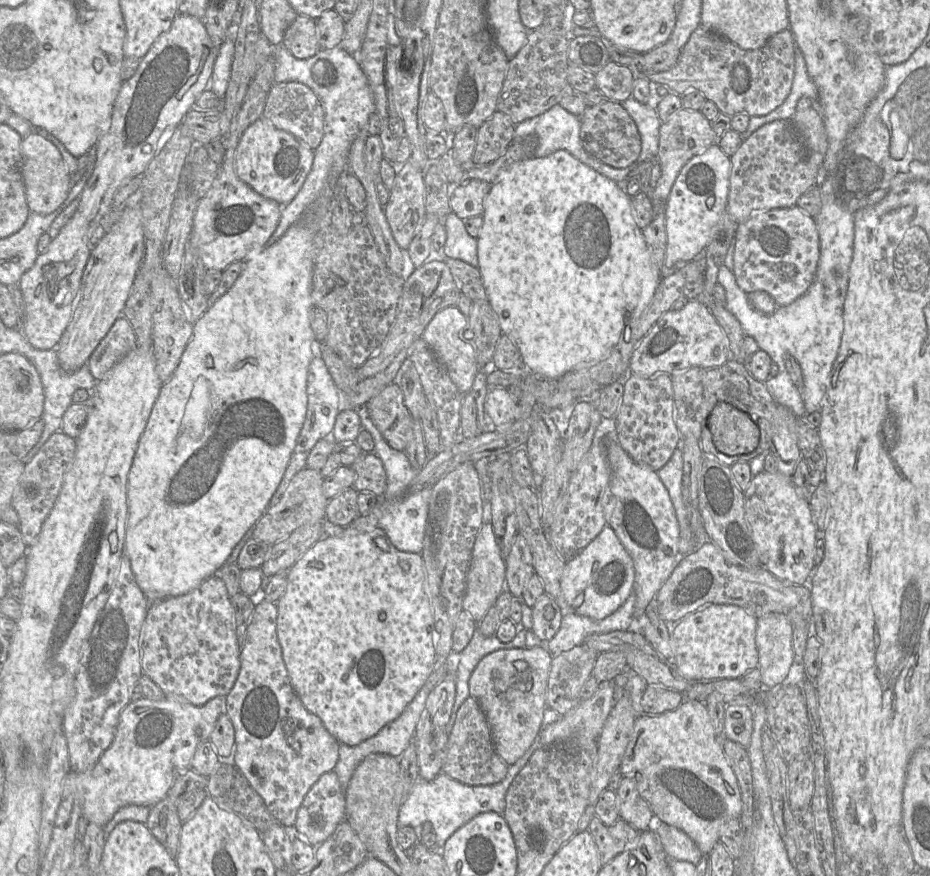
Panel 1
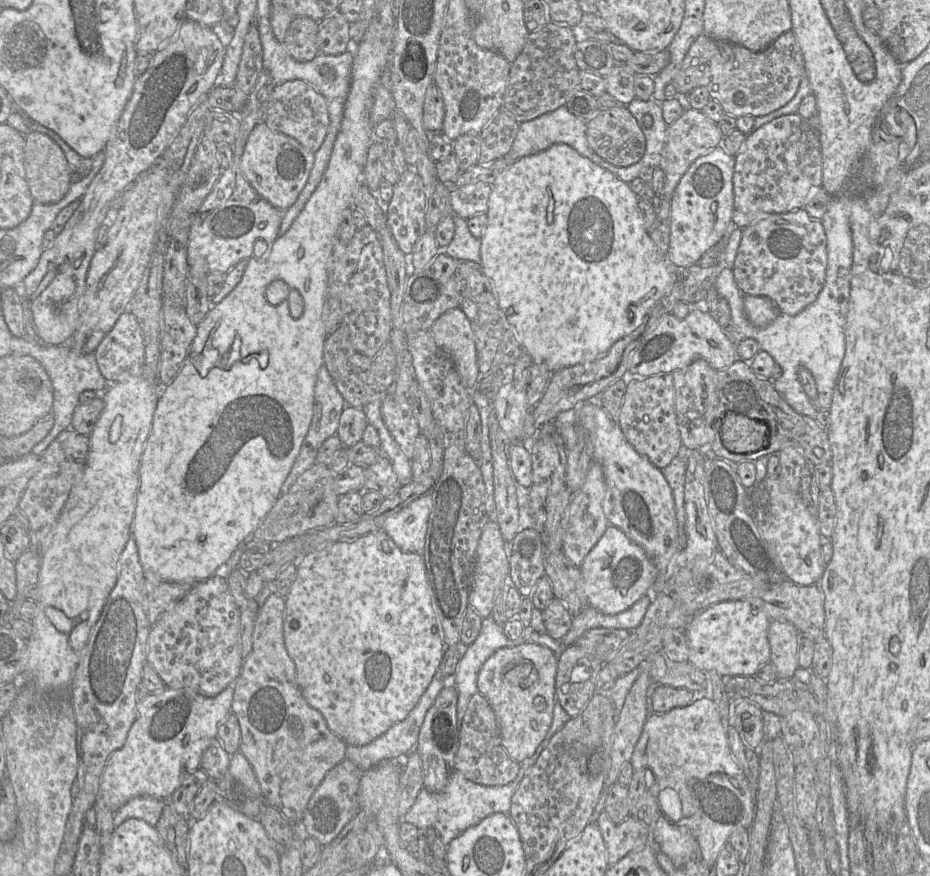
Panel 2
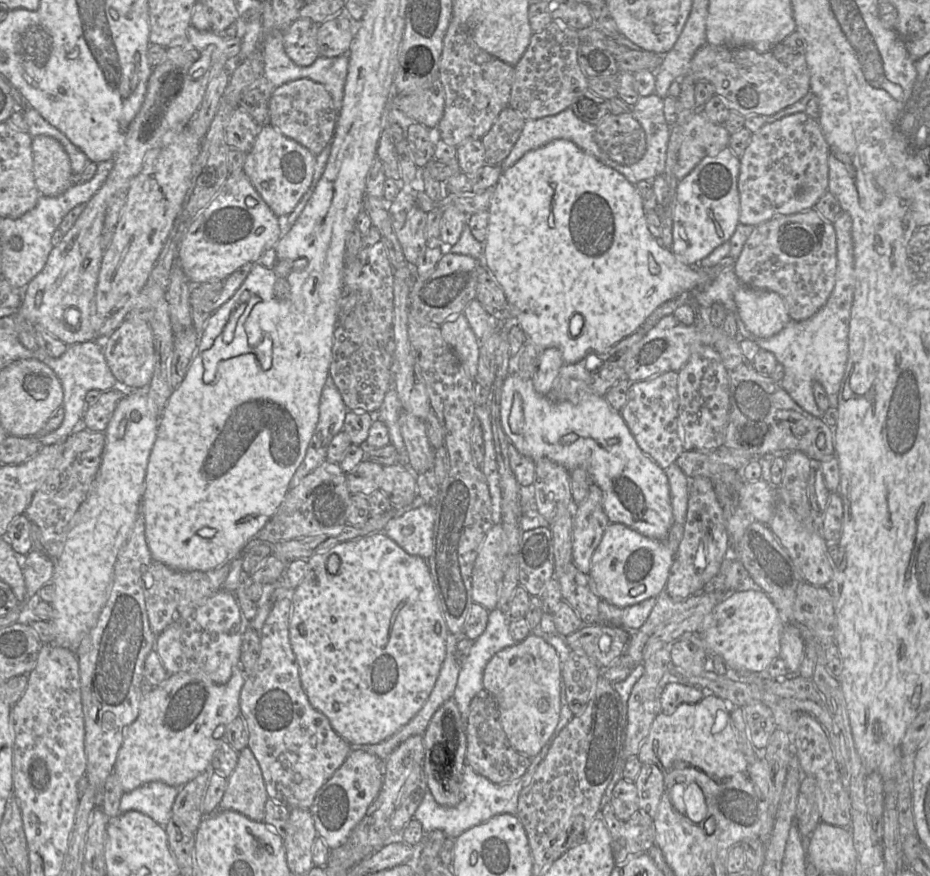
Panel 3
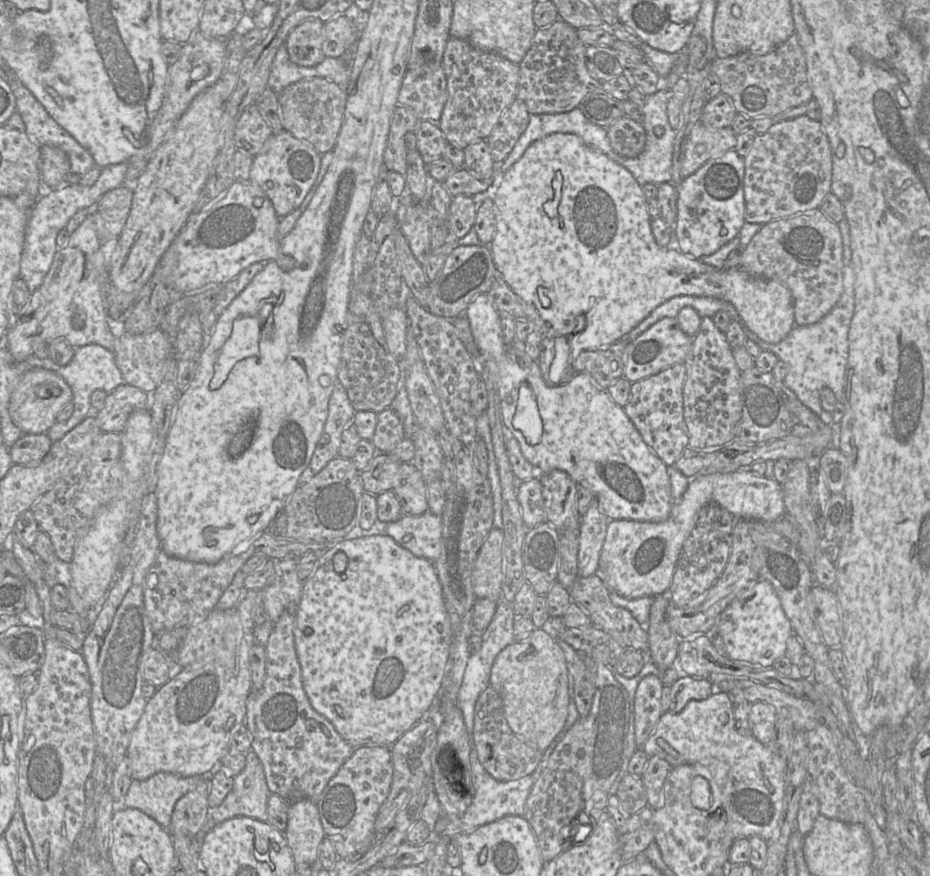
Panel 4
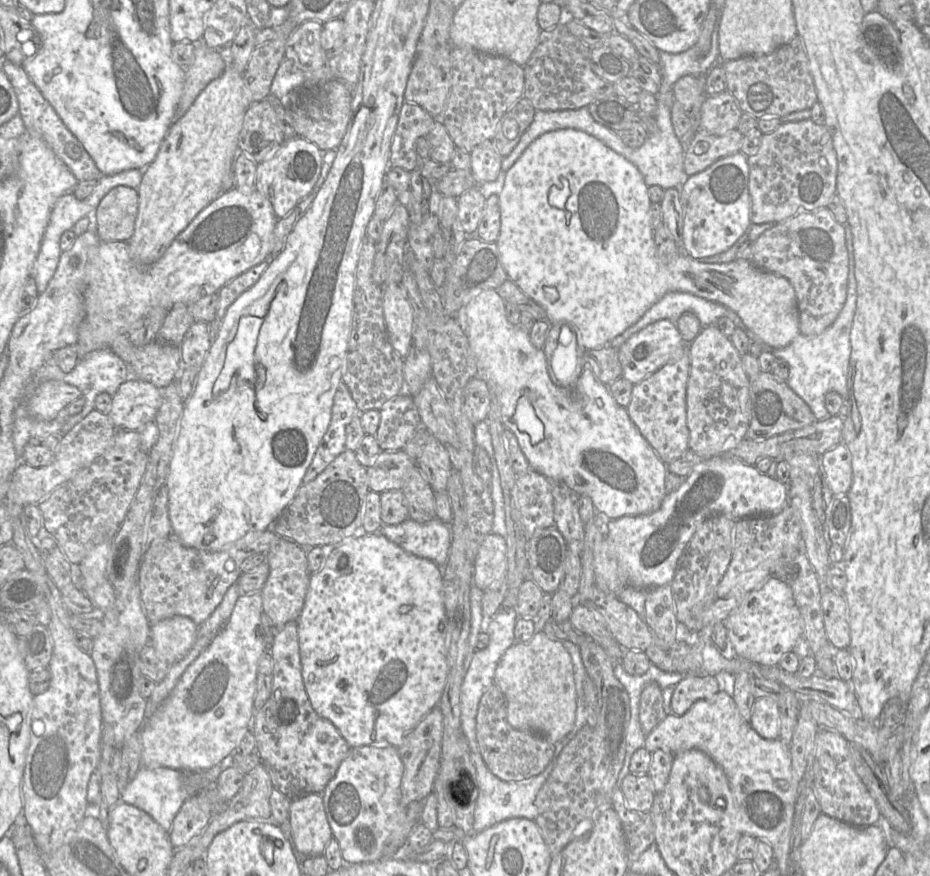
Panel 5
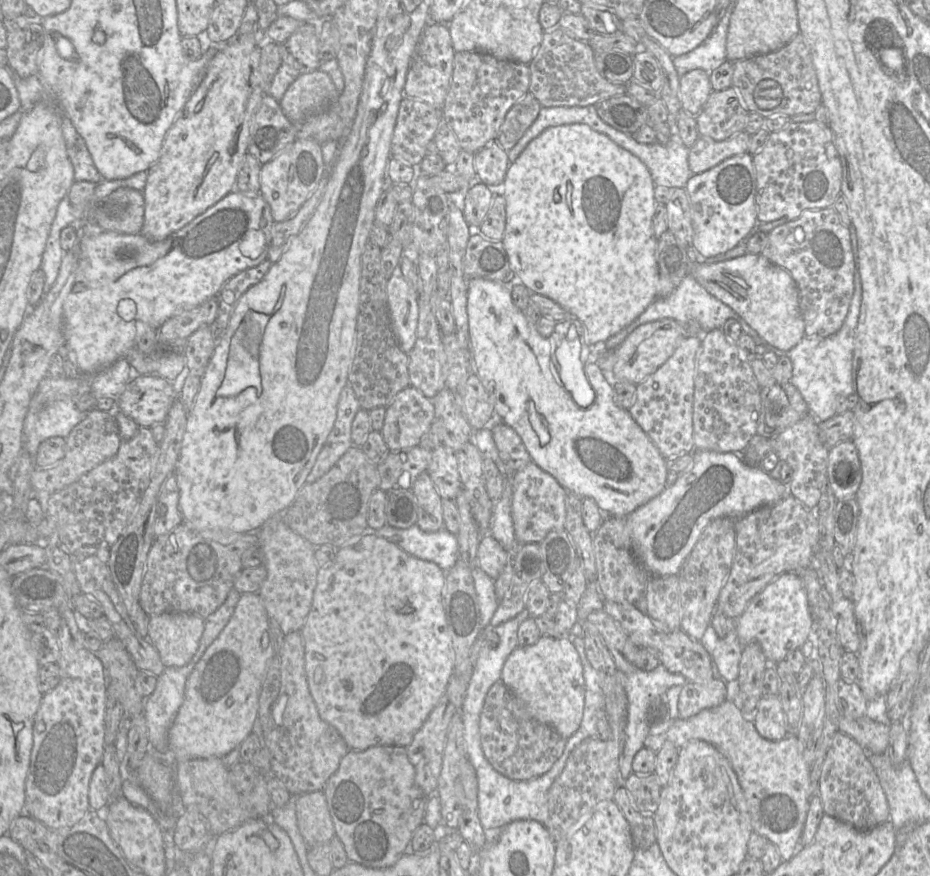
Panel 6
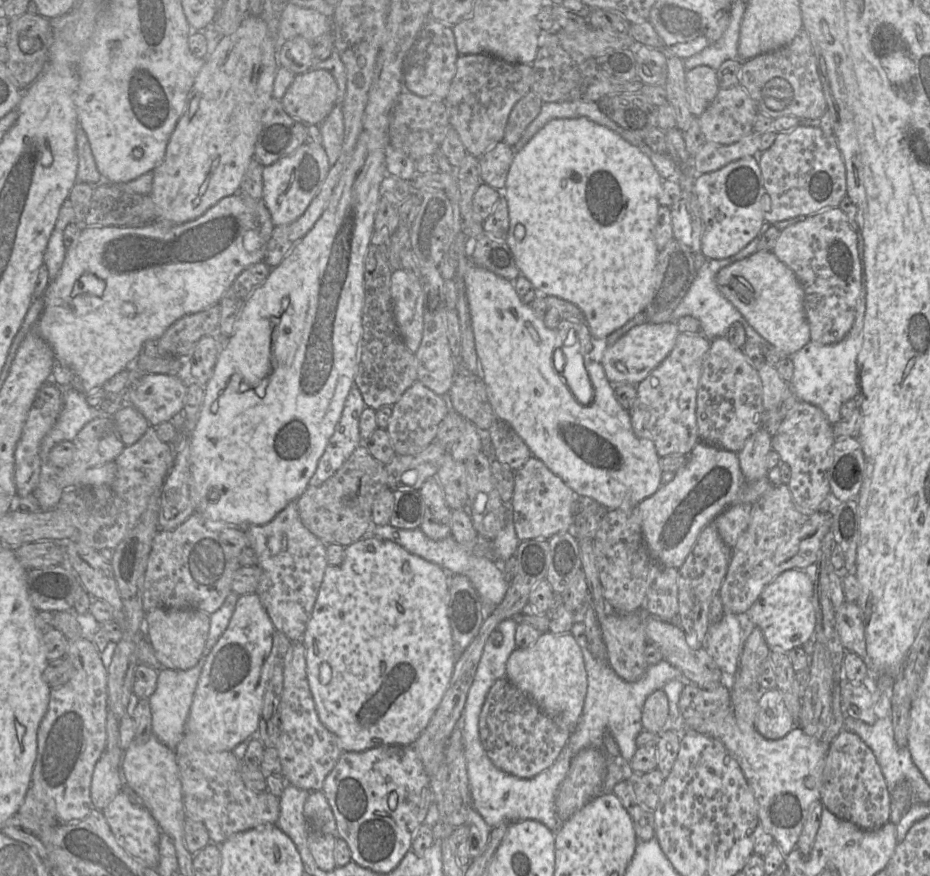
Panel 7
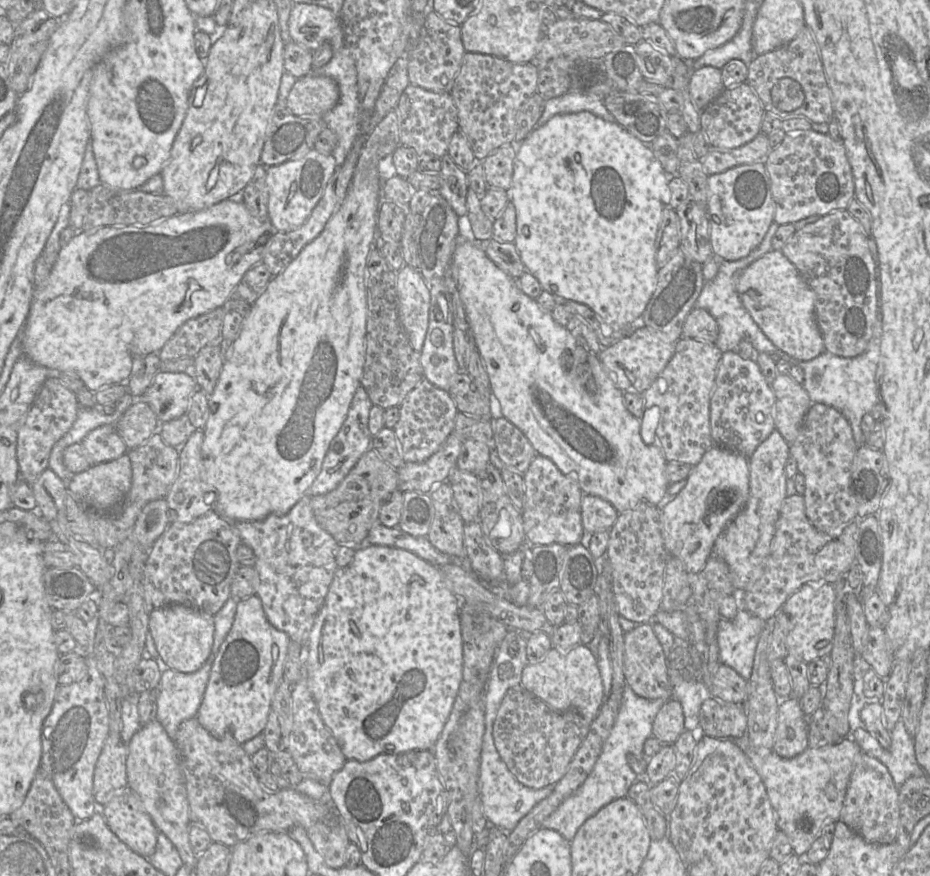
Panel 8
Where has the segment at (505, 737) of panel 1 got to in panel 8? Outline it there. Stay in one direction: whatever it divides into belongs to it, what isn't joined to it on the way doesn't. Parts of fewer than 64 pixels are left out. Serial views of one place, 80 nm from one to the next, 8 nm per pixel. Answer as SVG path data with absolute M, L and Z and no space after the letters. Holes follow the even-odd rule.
M580 644L566 652L552 647L536 664L528 664L520 685L555 711L577 711L584 718L595 719L607 699L597 659L587 646Z

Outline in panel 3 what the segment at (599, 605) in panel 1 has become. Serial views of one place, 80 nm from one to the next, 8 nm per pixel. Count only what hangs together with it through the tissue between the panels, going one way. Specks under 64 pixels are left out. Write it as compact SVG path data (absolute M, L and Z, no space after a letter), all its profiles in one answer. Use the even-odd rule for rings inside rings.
M610 522L592 555L588 573L601 600L624 608L656 597L665 590L683 533L684 525L674 522L665 540L655 540L624 524Z

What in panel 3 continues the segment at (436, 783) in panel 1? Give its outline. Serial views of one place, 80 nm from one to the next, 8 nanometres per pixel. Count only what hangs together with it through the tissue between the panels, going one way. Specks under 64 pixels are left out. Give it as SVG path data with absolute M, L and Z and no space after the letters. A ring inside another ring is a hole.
M549 739L542 747L539 754L531 758L527 771L519 778L507 783L493 783L487 778L477 774L469 765L463 768L462 782L460 790L464 798L454 807L446 807L438 804L430 790L427 790L424 798L414 813L413 819L419 821L425 833L430 833L435 829L442 830L449 838L456 839L468 829L484 823L498 814L516 815L518 797L521 790L527 786L540 762L545 758L554 739Z

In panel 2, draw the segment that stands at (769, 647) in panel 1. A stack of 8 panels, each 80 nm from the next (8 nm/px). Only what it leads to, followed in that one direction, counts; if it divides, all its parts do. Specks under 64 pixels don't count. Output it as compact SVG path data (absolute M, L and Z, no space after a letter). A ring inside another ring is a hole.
M771 620L768 628L770 662L777 670L777 679L794 677L798 662L797 628L783 620Z

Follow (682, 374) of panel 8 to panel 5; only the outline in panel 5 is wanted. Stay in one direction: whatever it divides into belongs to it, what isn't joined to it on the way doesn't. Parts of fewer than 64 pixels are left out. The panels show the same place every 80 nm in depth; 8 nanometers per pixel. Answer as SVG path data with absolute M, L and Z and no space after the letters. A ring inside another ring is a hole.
M687 352L679 360L668 363L645 377L632 388L628 415L641 434L666 464L689 449L690 431L687 426L686 391L690 374L690 356Z

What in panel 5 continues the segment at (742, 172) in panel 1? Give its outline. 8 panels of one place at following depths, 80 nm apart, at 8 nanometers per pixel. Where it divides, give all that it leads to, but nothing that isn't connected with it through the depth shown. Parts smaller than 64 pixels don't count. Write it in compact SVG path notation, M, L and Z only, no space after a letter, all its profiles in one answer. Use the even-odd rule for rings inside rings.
M811 118L783 122L771 133L763 134L756 154L748 157L750 219L753 224L778 223L804 211L827 207L837 194L838 159L833 133L828 125L816 124Z

